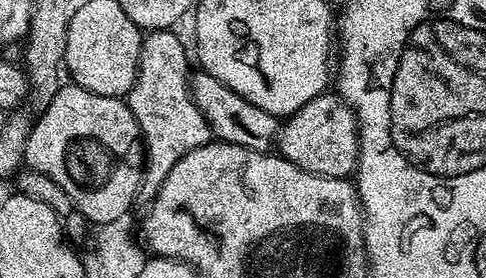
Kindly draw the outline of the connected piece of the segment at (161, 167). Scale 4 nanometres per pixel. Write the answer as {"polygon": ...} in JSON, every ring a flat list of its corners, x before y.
{"polygon":[[168,28,149,30,144,33,141,41,137,77,127,97,131,114,135,114,135,122,139,122,141,139,145,145,145,166,139,193,140,199,142,201,145,199,145,202,152,201,153,197,156,196,157,191,161,189,161,184,167,178,167,174,171,174,171,166,175,166,175,162,179,162,179,158,183,158,183,154,191,154,191,150,202,148,211,140,207,118,203,118,203,114,199,114,199,106,195,106,189,93,190,49,189,52,185,49,184,42,175,33,176,31]]}

